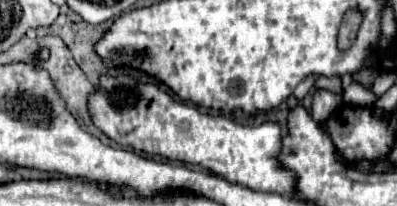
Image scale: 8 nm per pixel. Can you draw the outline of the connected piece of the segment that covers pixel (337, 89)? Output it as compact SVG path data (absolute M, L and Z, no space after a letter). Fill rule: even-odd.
M318 77L316 87L328 89L332 93L342 93L342 81L340 81L340 77Z

